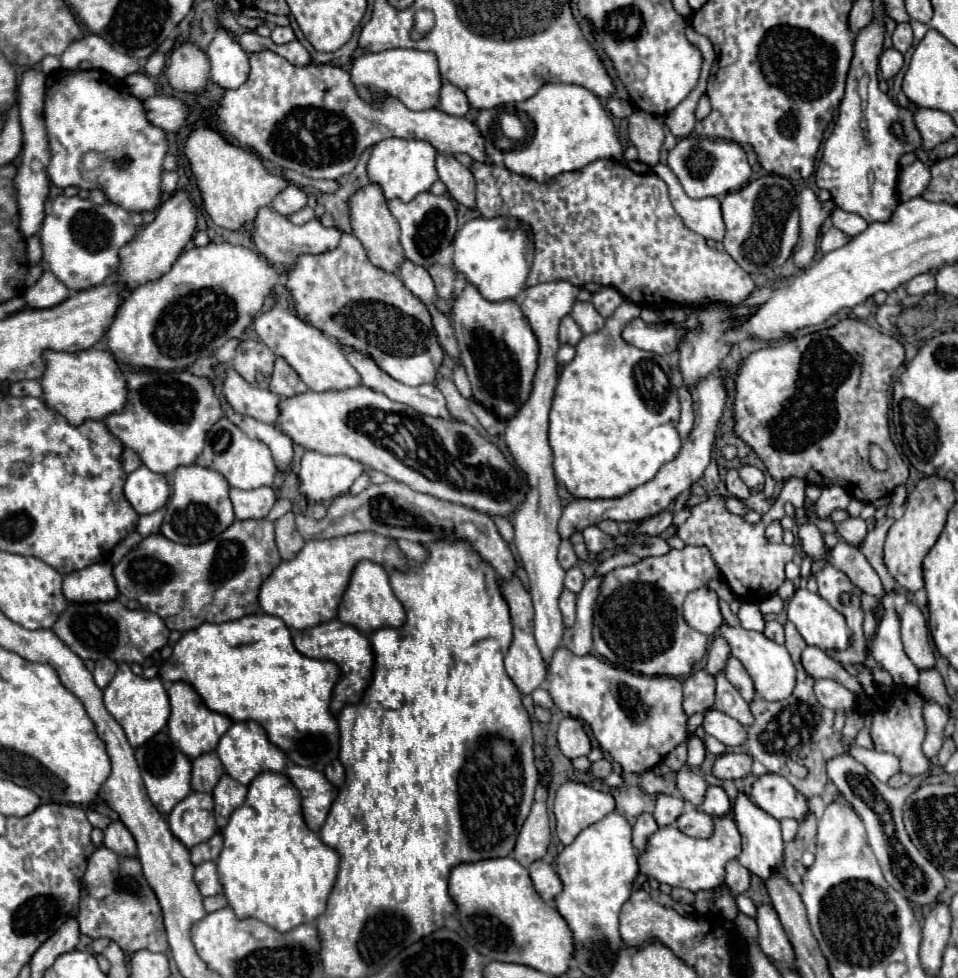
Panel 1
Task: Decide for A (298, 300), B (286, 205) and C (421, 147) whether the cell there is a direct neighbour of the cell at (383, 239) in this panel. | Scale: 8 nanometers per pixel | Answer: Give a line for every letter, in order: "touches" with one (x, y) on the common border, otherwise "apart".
A: touches (369, 258)
B: apart
C: touches (381, 189)

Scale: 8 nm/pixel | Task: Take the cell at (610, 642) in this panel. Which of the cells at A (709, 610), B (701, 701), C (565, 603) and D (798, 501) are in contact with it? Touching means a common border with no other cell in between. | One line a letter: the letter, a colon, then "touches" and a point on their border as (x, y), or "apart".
A: touches (684, 617)
B: touches (691, 672)
C: apart
D: touches (710, 554)

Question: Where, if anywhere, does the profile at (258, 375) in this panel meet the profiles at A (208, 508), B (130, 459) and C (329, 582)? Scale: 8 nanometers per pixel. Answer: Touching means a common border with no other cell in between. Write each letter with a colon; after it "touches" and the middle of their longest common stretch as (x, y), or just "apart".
A: apart
B: apart
C: apart

